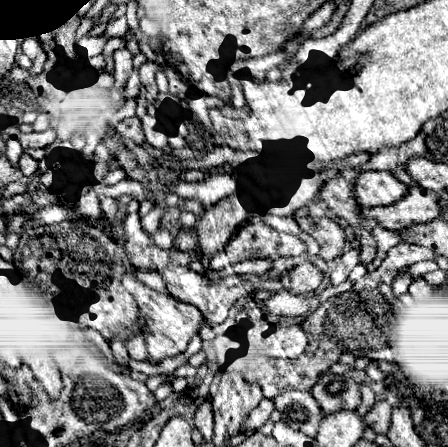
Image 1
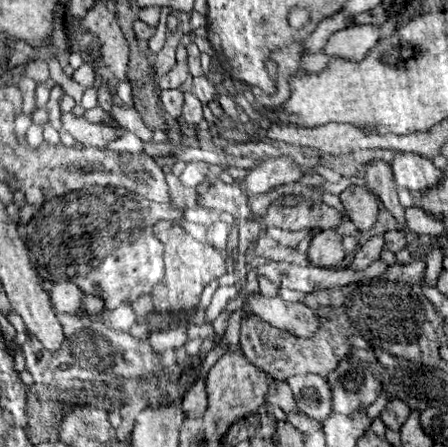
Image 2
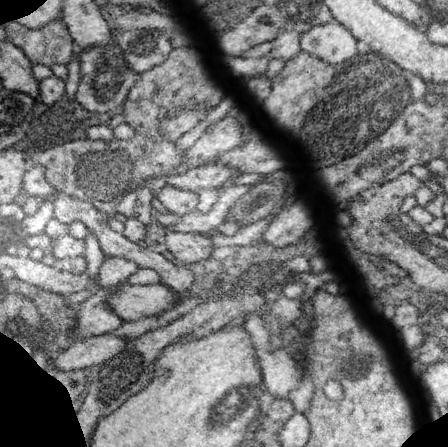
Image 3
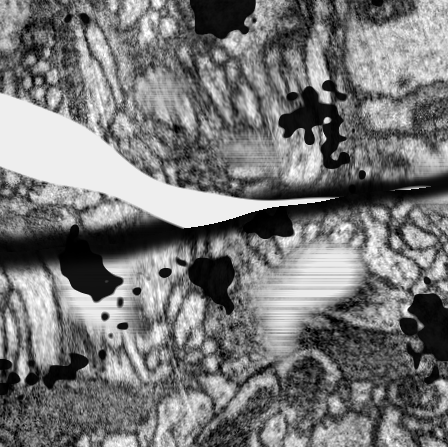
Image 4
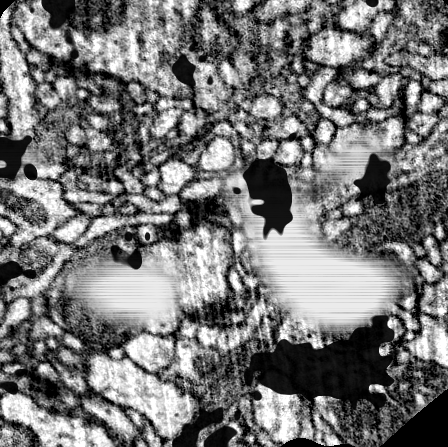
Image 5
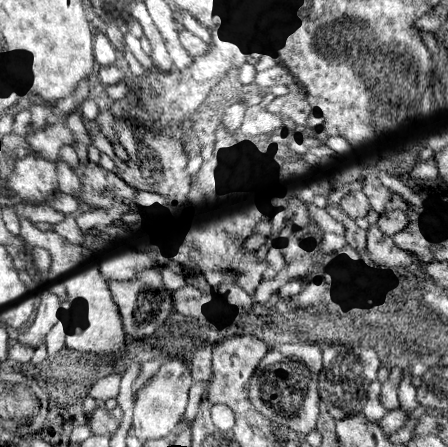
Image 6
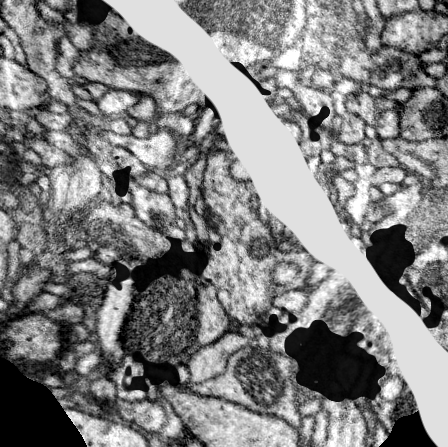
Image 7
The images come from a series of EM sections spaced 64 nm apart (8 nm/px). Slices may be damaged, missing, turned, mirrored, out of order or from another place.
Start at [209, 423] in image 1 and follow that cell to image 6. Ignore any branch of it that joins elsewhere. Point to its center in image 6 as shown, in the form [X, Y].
[202, 363]

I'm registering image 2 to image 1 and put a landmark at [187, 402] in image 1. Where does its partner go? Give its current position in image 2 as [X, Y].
[181, 376]

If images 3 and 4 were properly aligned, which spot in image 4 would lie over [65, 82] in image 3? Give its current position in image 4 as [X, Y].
[345, 389]

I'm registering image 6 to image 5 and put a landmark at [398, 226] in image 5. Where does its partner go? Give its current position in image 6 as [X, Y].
[389, 334]

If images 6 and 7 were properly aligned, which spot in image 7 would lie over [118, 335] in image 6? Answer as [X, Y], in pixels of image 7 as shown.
[257, 417]

